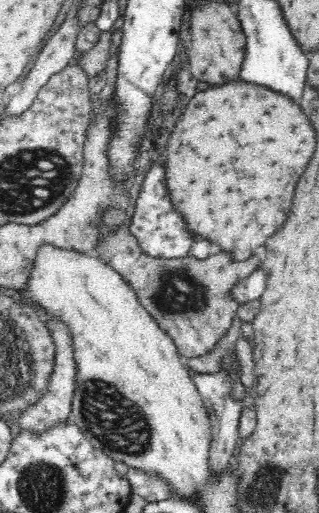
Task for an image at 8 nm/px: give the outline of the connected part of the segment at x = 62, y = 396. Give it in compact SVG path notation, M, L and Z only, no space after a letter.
M32 300L30 304L35 309L39 320L45 325L47 331L49 331L51 341L54 342L54 365L53 373L50 374L46 389L39 396L38 403L34 403L34 407L30 407L28 411L22 413L18 418L18 427L20 427L20 431L42 437L52 427L70 422L72 399L74 399L74 393L76 393L76 381L79 368L76 363L76 354L74 354L74 336L72 336L70 326L66 324L66 320L62 320L62 316L58 316L58 314L50 314L48 308L44 308L38 300Z

